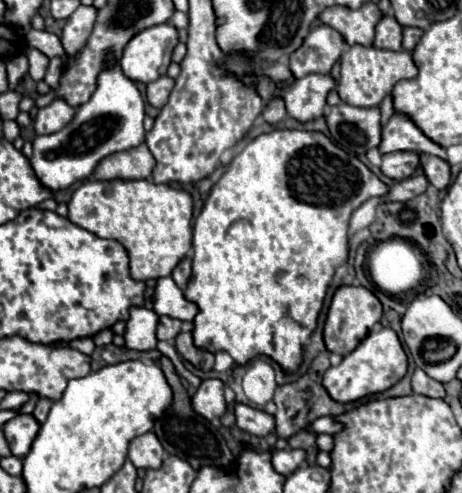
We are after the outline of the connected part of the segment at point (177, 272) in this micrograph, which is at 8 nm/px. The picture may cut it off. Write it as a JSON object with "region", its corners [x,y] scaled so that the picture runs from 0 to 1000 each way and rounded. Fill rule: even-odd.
{"region":[[[403,519],[403,523],[390,527],[390,535],[385,535],[385,540],[377,544],[377,552],[372,552],[377,572],[381,572],[394,588],[403,588],[403,576],[407,576],[407,568],[411,568],[411,544],[416,544],[416,523]]]}

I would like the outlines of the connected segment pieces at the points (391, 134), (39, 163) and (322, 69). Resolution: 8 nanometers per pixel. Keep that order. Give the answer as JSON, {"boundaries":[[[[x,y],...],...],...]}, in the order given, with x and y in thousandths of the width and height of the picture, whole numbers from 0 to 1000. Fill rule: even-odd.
{"boundaries":[[[[857,227],[844,239],[844,247],[831,256],[827,292],[823,292],[827,312],[861,308],[861,304],[870,308],[887,304],[900,312],[935,312],[935,316],[965,320],[965,304],[944,288],[935,288],[883,235],[866,227]]],[[[242,130],[212,154],[212,178],[195,207],[165,219],[160,239],[121,272],[78,276],[74,312],[65,333],[82,365],[108,385],[134,385],[156,377],[165,365],[195,361],[208,333],[264,304],[294,300],[312,288],[312,203],[286,162],[277,162],[255,130]]],[[[706,49],[680,53],[658,89],[632,105],[628,114],[628,142],[641,158],[658,158],[662,150],[710,150],[723,126],[736,118],[745,97],[745,77],[736,65]]]]}

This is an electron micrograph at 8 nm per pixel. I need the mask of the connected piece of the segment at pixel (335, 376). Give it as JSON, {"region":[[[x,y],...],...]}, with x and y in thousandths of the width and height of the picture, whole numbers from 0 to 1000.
{"region":[[[823,665],[801,673],[766,714],[758,714],[732,742],[714,742],[701,759],[701,787],[719,803],[719,811],[736,819],[753,815],[775,815],[792,803],[831,795],[848,787],[861,771],[874,767],[879,759],[879,714],[848,665]]]}

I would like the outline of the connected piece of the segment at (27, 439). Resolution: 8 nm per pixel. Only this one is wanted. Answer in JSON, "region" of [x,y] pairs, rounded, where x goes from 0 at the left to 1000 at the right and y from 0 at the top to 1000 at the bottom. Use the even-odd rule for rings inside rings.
{"region":[[[35,840],[26,852],[17,852],[4,864],[9,888],[26,921],[39,929],[52,929],[61,921],[61,909],[69,905],[69,892],[78,888],[82,872],[87,872],[87,860],[69,840]]]}

